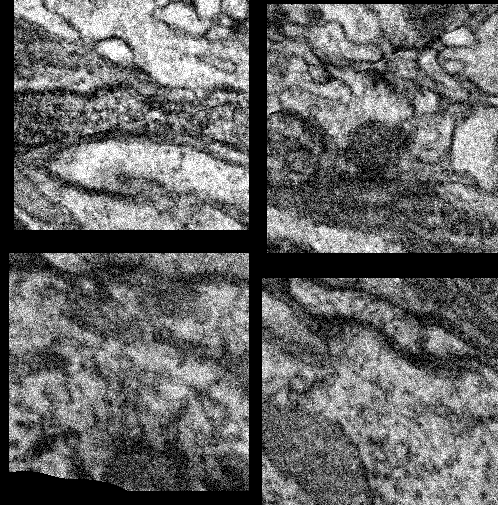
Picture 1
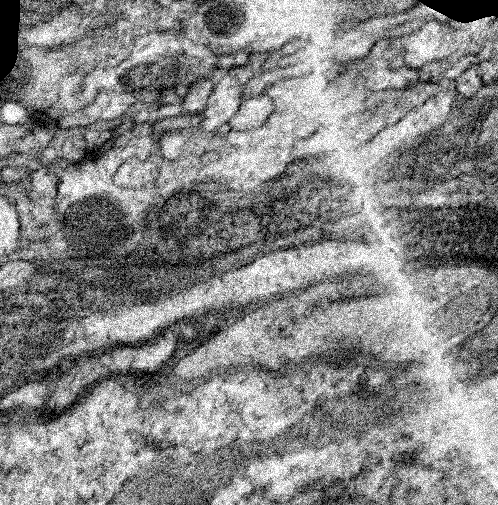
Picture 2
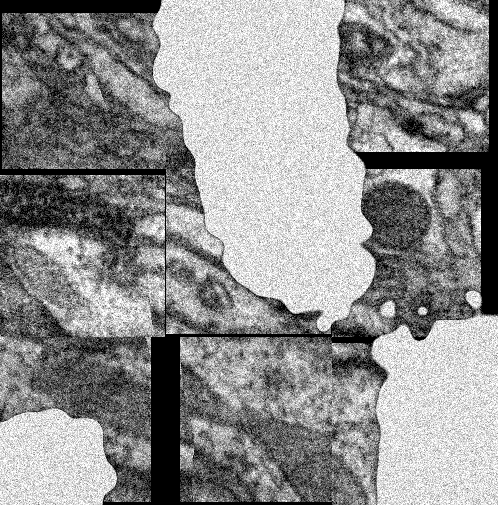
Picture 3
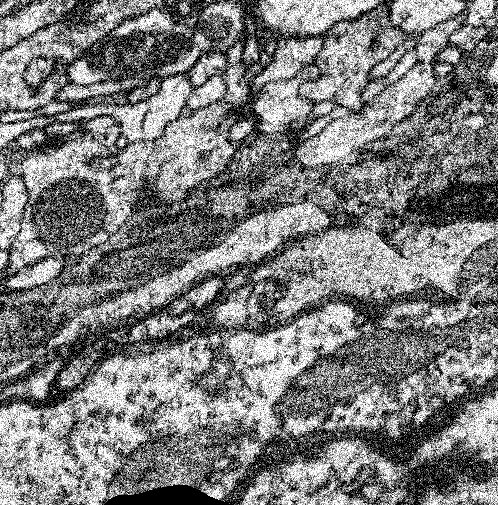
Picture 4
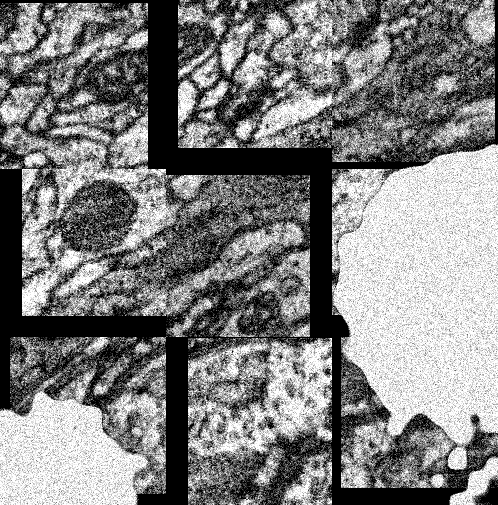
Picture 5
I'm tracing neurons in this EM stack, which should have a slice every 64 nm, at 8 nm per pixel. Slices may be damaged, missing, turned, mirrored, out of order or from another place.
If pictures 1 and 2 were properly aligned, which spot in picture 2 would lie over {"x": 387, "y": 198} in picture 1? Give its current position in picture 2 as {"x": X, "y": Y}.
{"x": 82, "y": 276}

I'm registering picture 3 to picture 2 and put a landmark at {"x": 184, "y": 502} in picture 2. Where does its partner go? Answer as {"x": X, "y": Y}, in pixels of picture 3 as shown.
{"x": 311, "y": 479}

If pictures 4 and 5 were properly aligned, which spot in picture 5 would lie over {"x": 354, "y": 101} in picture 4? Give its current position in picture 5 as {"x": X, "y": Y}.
{"x": 329, "y": 56}

